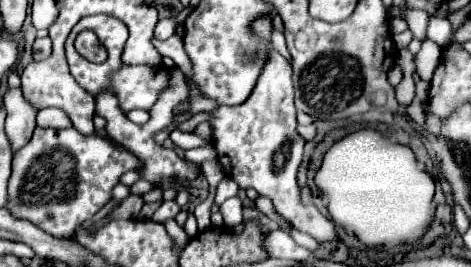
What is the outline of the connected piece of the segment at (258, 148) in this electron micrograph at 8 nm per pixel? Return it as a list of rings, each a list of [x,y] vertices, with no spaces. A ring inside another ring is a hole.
[[[262,16],[252,22],[252,36],[256,36],[264,44],[266,62],[262,74],[248,96],[246,102],[238,106],[222,106],[220,110],[212,110],[210,126],[212,126],[212,144],[216,146],[218,160],[224,172],[240,186],[254,188],[258,194],[272,200],[276,212],[292,222],[298,232],[310,234],[318,242],[338,240],[334,222],[314,210],[304,210],[300,204],[300,188],[296,184],[298,164],[302,160],[304,138],[296,130],[296,108],[294,108],[294,88],[292,88],[292,68],[290,62],[280,56],[280,52],[272,46],[272,18]]]

